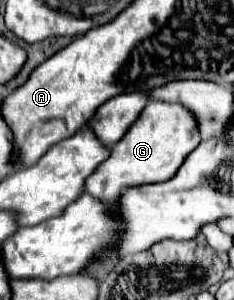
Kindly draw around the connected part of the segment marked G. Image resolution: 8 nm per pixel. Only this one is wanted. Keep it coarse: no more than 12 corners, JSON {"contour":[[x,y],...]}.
{"contour":[[149,100],[83,192],[171,180],[201,142],[181,104]]}

